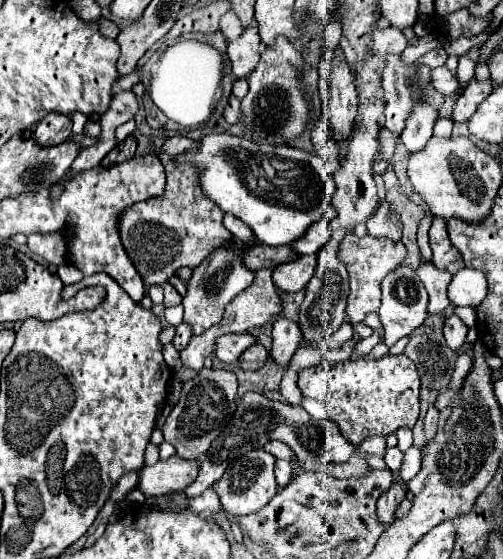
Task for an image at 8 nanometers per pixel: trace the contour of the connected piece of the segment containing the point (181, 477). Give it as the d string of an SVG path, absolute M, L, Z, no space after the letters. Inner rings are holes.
M173 454L167 460L159 460L153 466L145 466L141 470L141 478L137 488L145 496L163 496L169 490L181 492L187 484L191 484L197 476L199 462L197 460L185 460L177 454Z

